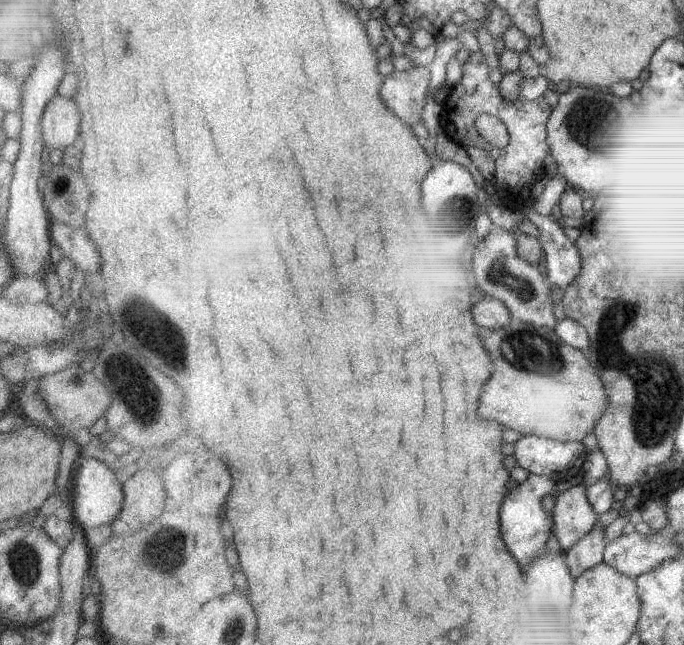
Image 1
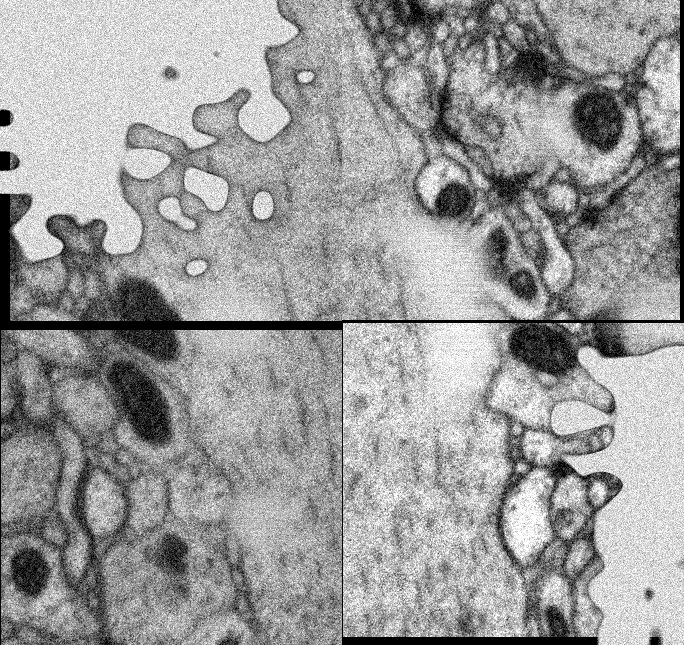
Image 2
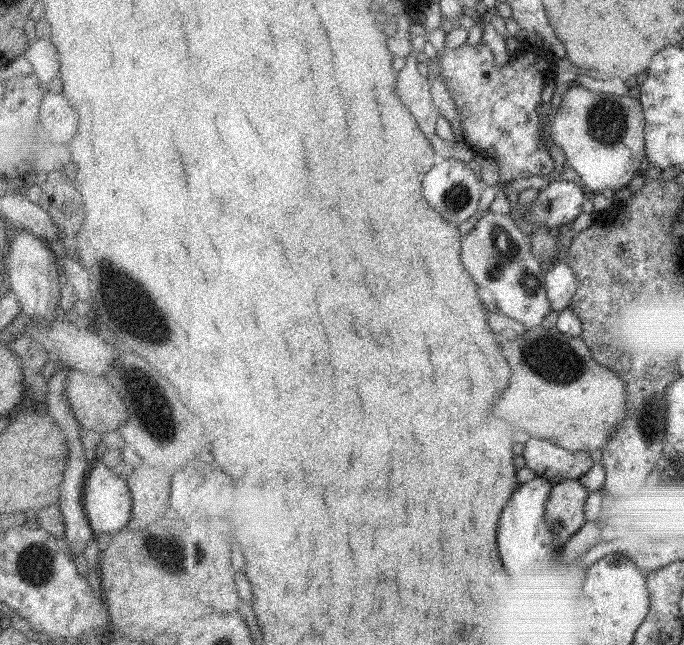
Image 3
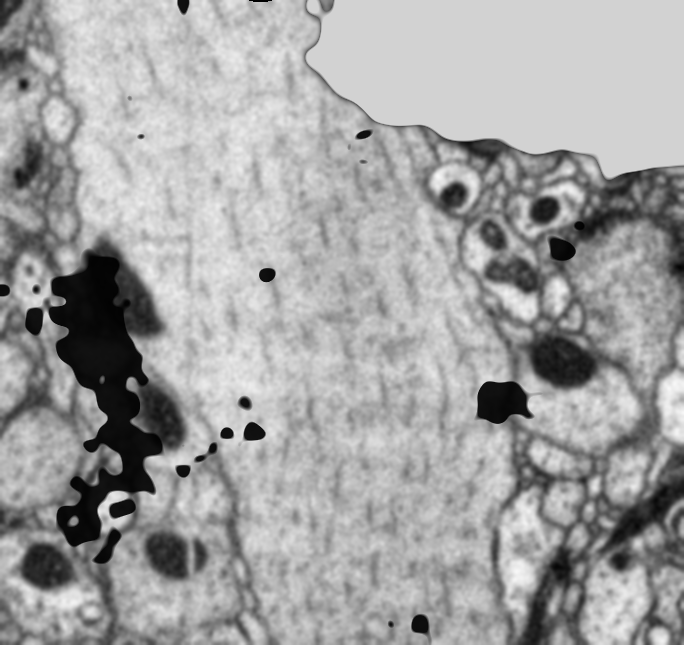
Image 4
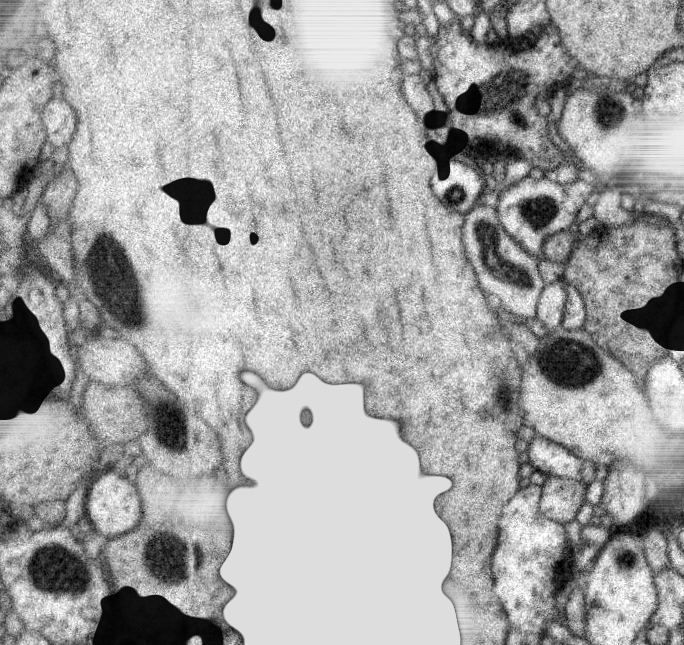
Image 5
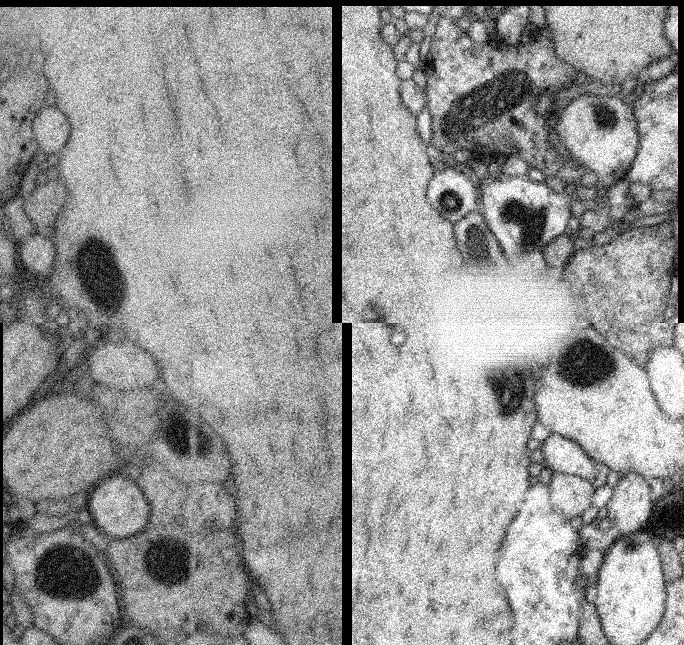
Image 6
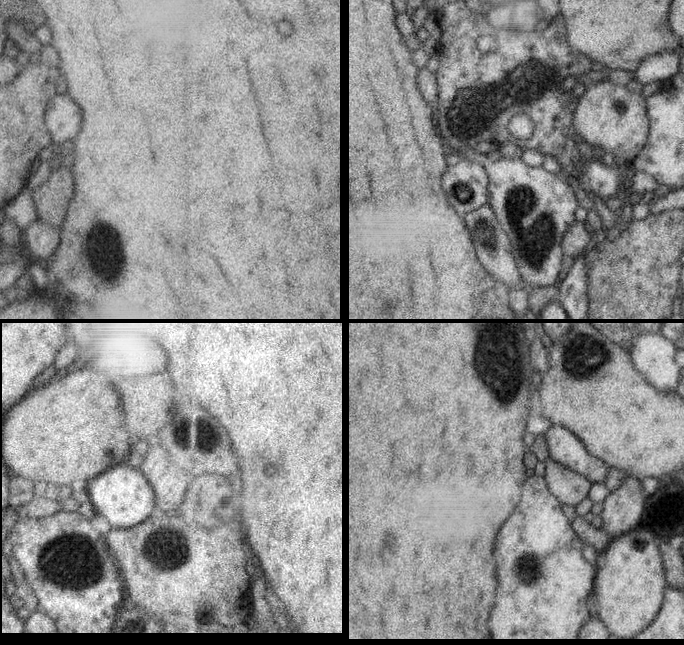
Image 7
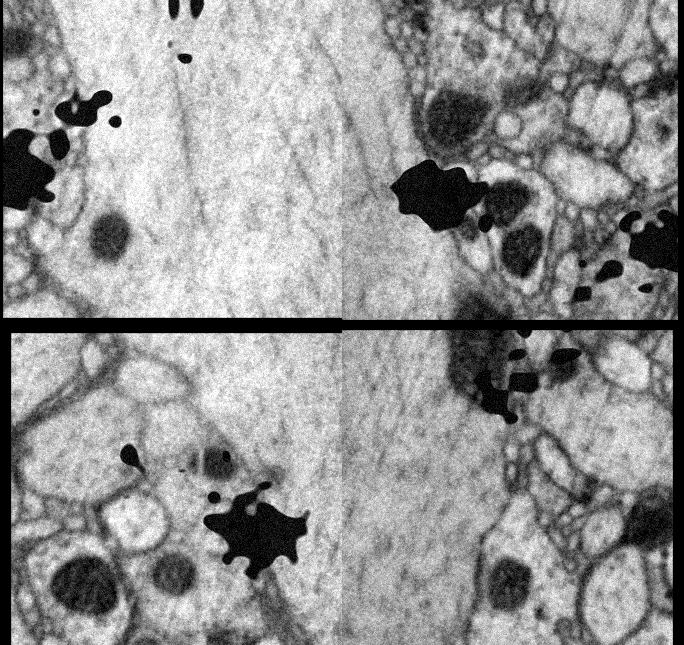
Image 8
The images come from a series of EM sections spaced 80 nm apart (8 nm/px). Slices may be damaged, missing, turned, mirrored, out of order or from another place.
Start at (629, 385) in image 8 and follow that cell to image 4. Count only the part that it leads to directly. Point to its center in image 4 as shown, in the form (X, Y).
(681, 407)

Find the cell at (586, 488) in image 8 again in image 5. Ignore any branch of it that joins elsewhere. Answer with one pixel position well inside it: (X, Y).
(552, 460)

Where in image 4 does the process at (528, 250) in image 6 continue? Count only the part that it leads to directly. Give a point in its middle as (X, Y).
(555, 208)

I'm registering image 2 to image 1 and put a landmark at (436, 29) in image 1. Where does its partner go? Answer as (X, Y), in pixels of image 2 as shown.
(432, 26)

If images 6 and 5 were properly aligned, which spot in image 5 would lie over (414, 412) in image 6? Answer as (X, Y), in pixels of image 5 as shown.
(404, 412)

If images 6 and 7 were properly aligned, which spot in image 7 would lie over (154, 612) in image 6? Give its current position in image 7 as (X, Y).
(153, 599)

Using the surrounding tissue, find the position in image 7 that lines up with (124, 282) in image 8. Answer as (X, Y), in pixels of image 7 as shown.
(119, 283)

